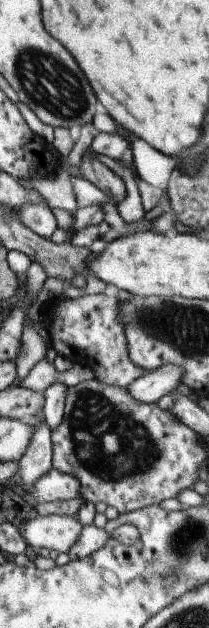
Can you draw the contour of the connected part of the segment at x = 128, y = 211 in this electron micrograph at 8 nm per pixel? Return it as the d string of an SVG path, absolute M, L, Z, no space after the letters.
M94 153L91 161L95 161L110 168L110 171L120 177L122 182L124 182L126 197L118 206L116 206L116 210L123 222L125 224L130 224L142 218L144 210L140 202L136 180L134 180L134 177L131 174L132 168L124 167L118 162L114 162L114 160L102 156L102 154Z

